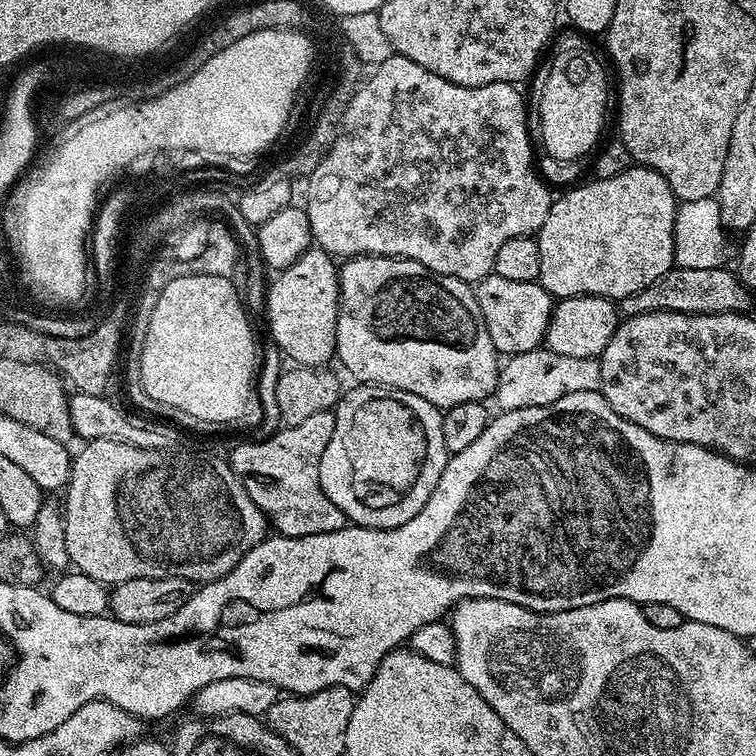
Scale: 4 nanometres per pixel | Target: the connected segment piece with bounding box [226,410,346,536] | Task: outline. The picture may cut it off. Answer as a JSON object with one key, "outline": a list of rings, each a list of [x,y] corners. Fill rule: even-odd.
{"outline":[[[335,411],[310,414],[297,424],[289,424],[281,427],[280,431],[272,436],[257,439],[257,444],[240,444],[232,453],[227,453],[228,464],[234,470],[234,474],[240,477],[244,483],[246,494],[262,510],[268,518],[268,523],[279,535],[282,536],[309,536],[310,534],[330,534],[334,530],[342,530],[346,521],[342,510],[326,498],[326,494],[320,485],[318,478],[318,466],[322,462],[322,454],[330,443],[330,434],[334,434]]]}

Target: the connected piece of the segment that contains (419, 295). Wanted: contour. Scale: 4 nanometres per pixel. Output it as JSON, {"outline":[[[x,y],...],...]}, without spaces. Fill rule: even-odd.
{"outline":[[[354,256],[345,259],[339,265],[338,271],[340,273],[340,309],[336,323],[335,359],[340,360],[341,366],[353,376],[353,381],[362,384],[378,384],[382,388],[406,390],[410,394],[418,394],[418,398],[426,398],[426,402],[430,402],[441,410],[458,406],[458,402],[474,402],[475,400],[484,402],[495,393],[502,364],[498,359],[494,342],[490,342],[490,330],[486,330],[482,310],[478,310],[475,291],[465,281],[434,274],[418,262],[399,260],[396,256]]]}

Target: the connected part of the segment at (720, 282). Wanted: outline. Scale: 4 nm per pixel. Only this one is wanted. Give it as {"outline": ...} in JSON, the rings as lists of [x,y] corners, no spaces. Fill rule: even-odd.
{"outline":[[[673,266],[658,282],[646,286],[646,290],[638,290],[638,294],[630,294],[618,301],[618,308],[625,317],[646,314],[647,312],[681,312],[682,314],[722,314],[723,312],[751,313],[753,293],[739,280],[735,271],[721,266],[710,270],[690,270]]]}

